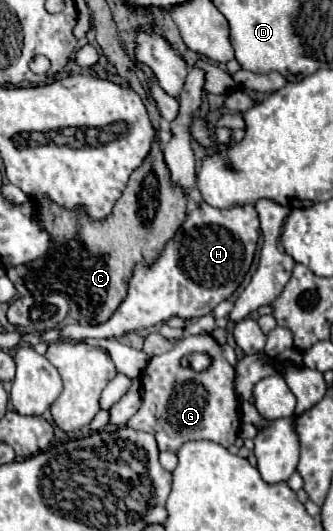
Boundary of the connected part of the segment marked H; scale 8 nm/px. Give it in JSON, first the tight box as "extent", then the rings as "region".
{"extent":[63,204,259,340],"region":[[[201,204],[199,208],[191,210],[185,224],[179,228],[177,236],[169,240],[165,246],[163,254],[151,264],[137,264],[133,278],[129,280],[129,294],[123,300],[123,304],[117,308],[117,312],[99,326],[63,326],[63,334],[69,336],[71,340],[83,340],[83,338],[117,338],[129,330],[141,330],[155,326],[159,322],[169,320],[171,316],[179,316],[183,320],[199,318],[203,314],[209,314],[221,300],[227,300],[237,286],[243,282],[243,276],[247,274],[253,254],[257,248],[257,238],[259,238],[259,216],[255,206],[233,206],[231,210],[219,210],[209,204]]]}

